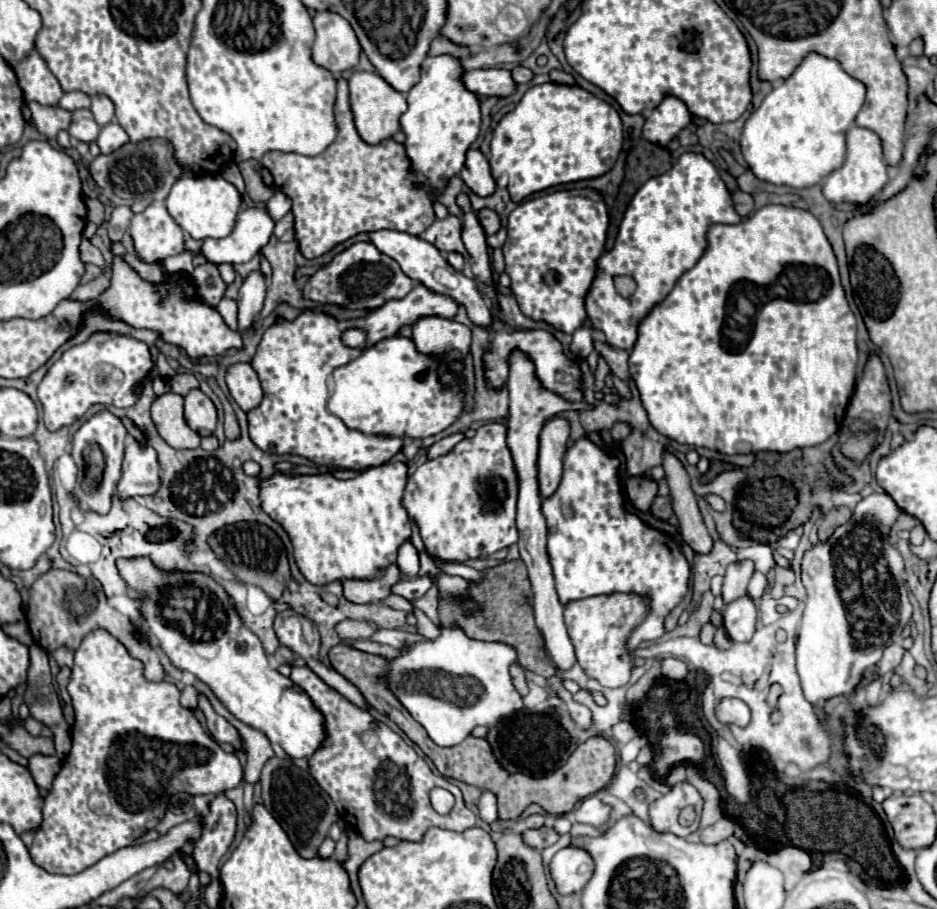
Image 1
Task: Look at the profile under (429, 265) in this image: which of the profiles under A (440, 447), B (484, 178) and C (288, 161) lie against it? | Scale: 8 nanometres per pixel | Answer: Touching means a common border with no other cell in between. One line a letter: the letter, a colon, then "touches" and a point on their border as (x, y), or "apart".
A: apart
B: apart
C: touches (393, 230)

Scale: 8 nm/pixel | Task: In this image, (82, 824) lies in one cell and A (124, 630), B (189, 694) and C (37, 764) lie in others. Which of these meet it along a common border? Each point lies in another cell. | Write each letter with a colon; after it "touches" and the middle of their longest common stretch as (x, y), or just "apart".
A: touches (125, 648)
B: touches (182, 704)
C: touches (53, 777)

